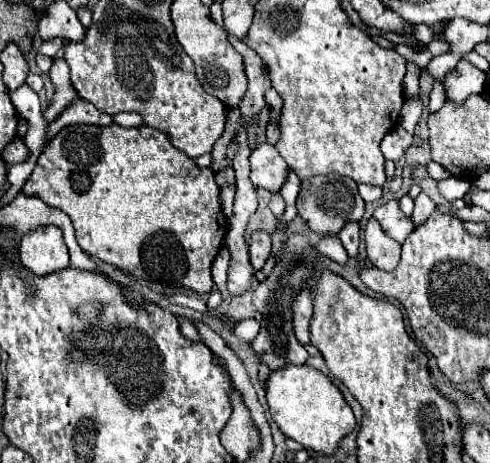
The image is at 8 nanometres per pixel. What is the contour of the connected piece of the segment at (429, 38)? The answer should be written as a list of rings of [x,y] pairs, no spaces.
[[[449,22],[447,24],[443,24],[443,28],[427,28],[425,24],[423,26],[417,26],[415,30],[415,38],[419,40],[419,42],[423,42],[423,44],[429,44],[429,42],[433,42],[437,36],[441,36],[443,34],[443,30],[449,26]]]

